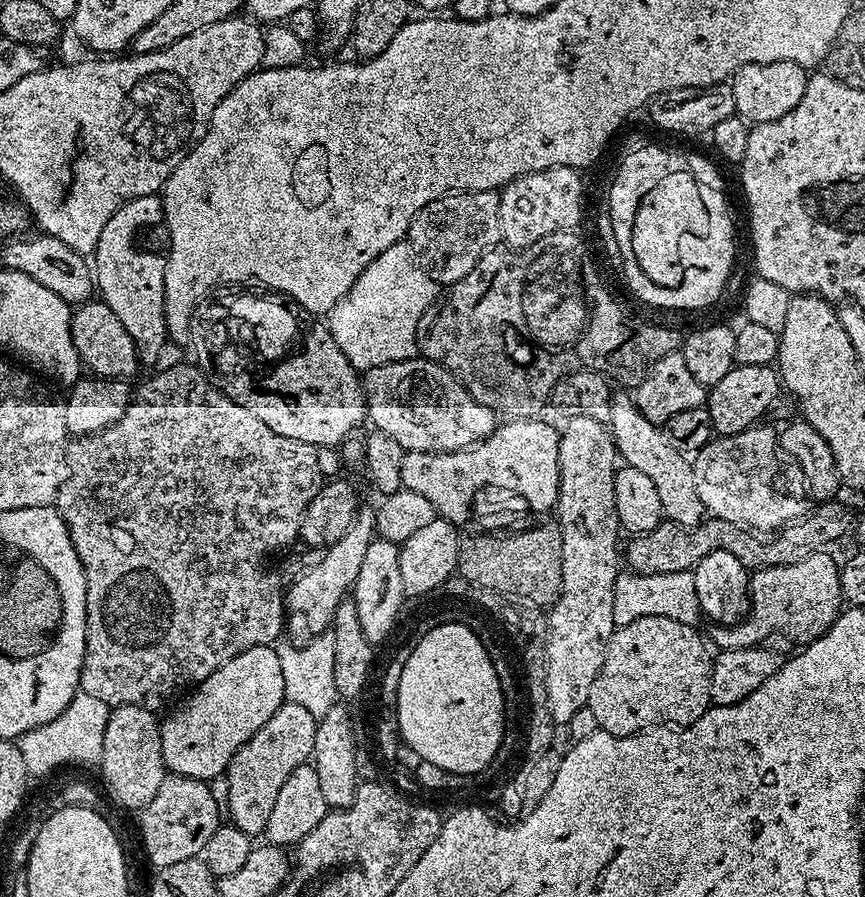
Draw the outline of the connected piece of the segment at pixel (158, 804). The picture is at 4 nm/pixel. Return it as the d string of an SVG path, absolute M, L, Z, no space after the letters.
M165 775L162 786L158 786L158 794L154 794L154 798L150 798L150 802L139 813L140 840L144 843L144 852L153 869L174 866L174 862L195 860L203 853L210 834L214 834L214 830L222 823L221 805L220 808L216 805L216 796L208 788L211 787L205 781L189 776Z

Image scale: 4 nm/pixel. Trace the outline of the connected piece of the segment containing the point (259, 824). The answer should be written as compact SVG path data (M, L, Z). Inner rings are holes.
M287 702L256 731L248 741L234 754L228 763L226 781L228 780L227 819L238 830L247 836L259 837L263 833L266 822L270 822L270 813L274 811L274 802L278 798L278 790L282 790L282 782L298 770L298 766L309 763L314 750L314 736L318 718L310 714L302 706L294 706Z

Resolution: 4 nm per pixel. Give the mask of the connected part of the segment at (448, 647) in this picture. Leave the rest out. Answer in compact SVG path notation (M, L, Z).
M441 622L413 643L413 652L397 688L395 708L403 743L412 748L424 764L433 763L446 771L473 774L487 769L506 739L504 698L498 674L474 630L464 624Z

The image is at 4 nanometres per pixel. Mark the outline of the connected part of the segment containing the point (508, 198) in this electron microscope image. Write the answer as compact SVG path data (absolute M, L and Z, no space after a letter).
M554 166L511 180L500 192L500 234L509 248L526 249L555 232L570 232L580 227L584 216L584 180L579 171Z

